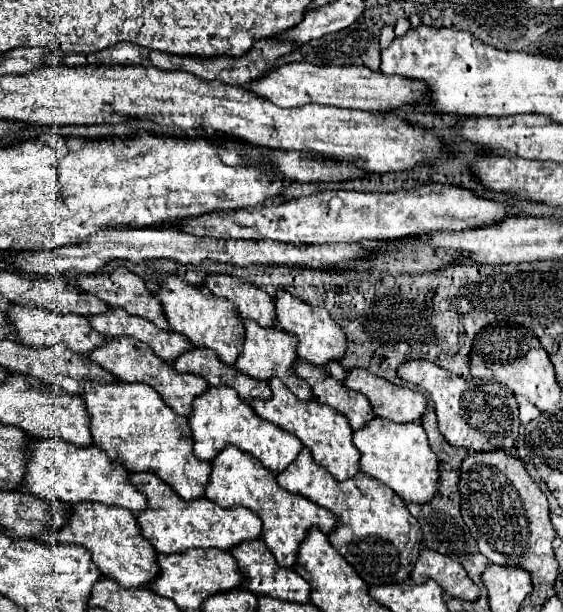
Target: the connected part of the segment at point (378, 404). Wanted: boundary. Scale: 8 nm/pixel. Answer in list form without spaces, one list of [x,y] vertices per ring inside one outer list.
[[[350,371],[344,385],[366,395],[374,413],[394,423],[420,421],[426,411],[426,397],[422,393],[392,385],[370,371]]]

